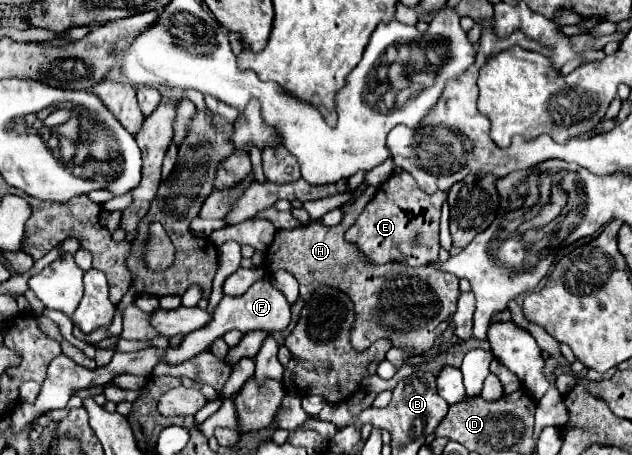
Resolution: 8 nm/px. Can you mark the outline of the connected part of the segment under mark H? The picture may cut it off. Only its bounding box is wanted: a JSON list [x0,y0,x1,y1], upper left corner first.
[265,186,459,352]

